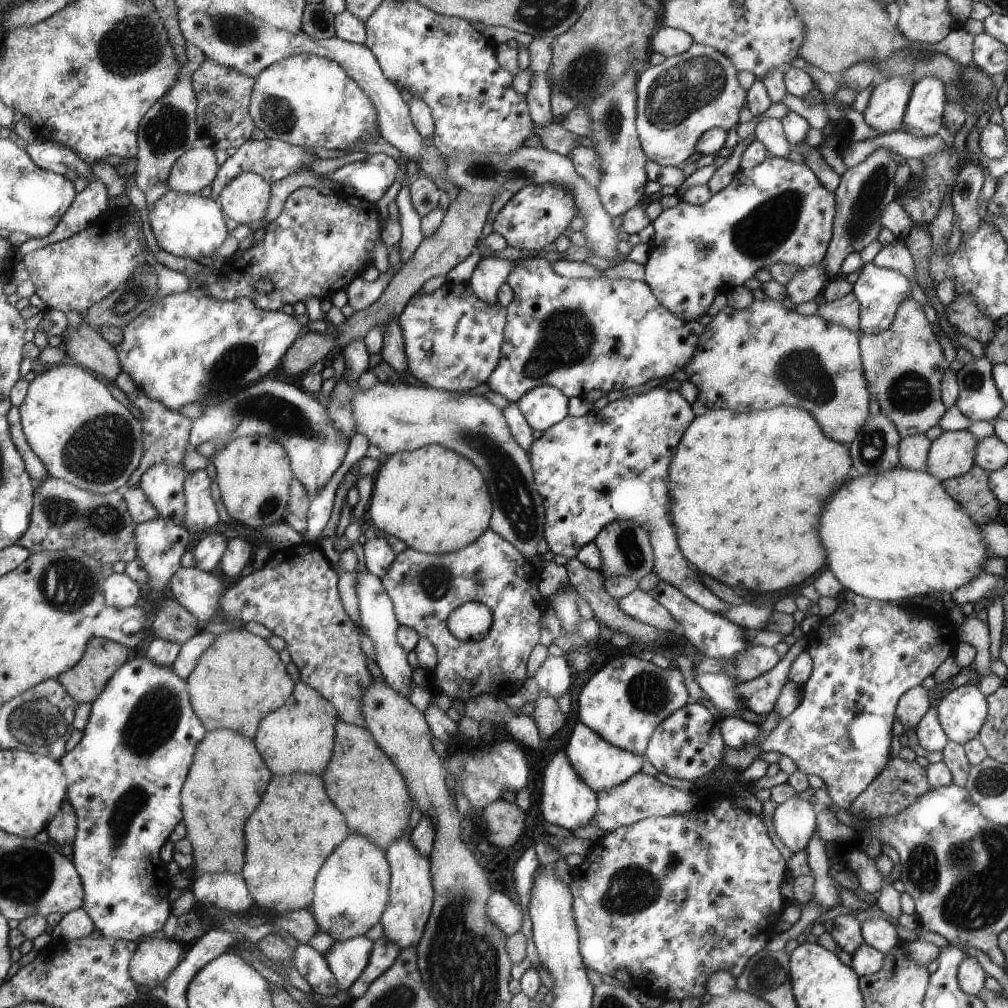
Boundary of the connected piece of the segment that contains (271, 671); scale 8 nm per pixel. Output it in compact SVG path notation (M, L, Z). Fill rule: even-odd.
M235 629L219 635L217 640L200 656L197 668L188 676L192 705L209 731L231 729L254 739L260 722L270 713L281 708L296 687L295 680L289 676L287 664L281 660L279 651L267 639Z

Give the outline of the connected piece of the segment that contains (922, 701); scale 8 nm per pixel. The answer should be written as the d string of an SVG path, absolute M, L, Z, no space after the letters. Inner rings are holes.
M921 685L910 688L900 696L897 703L896 717L904 731L914 730L919 719L930 707L928 690Z

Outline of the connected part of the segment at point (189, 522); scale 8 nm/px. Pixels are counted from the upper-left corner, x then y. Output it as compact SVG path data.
M198 470L188 474L184 484L188 514L184 524L195 536L201 536L205 530L221 522L219 505L211 496L211 478L207 470Z

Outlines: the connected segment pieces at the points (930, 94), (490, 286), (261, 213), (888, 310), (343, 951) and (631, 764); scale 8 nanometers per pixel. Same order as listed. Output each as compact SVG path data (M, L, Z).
M935 77L918 80L910 92L900 130L917 138L935 135L941 123L943 105L947 102L943 82Z
M496 255L481 257L467 283L477 297L487 304L496 302L496 292L511 270L512 262Z
M247 171L234 178L220 194L224 214L239 224L253 226L267 214L271 183L264 176Z
M865 263L860 274L852 284L851 292L859 301L860 332L877 334L891 326L897 307L911 299L911 282L906 276L893 269L886 269Z
M365 936L333 943L325 956L336 981L337 991L347 991L368 964L373 943Z
M577 722L565 747L565 754L572 767L579 774L579 778L594 793L599 791L607 791L618 784L625 782L632 774L639 771L641 762L644 760L637 754L627 752L625 749L617 748L609 744L605 739L601 738L593 729L587 728L583 723Z

